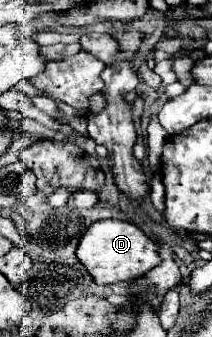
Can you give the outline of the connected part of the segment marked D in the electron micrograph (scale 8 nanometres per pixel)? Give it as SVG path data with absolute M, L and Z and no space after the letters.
M107 218L107 220L93 222L85 230L85 234L79 240L75 256L85 266L85 270L91 274L95 284L111 286L111 284L129 282L133 278L139 278L147 270L161 264L161 256L157 250L159 250L157 244L135 224Z

